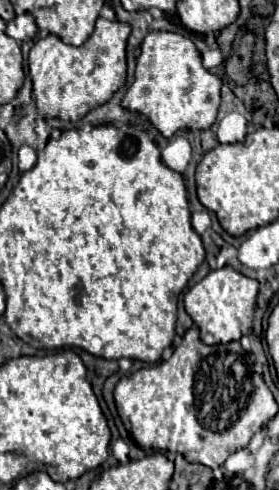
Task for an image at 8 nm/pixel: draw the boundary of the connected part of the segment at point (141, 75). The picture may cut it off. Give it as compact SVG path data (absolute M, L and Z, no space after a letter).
M153 30L141 44L141 56L137 58L135 82L127 88L123 108L145 114L151 124L171 138L179 128L207 130L217 118L221 94L221 80L213 76L201 64L201 54L195 44L175 32Z

